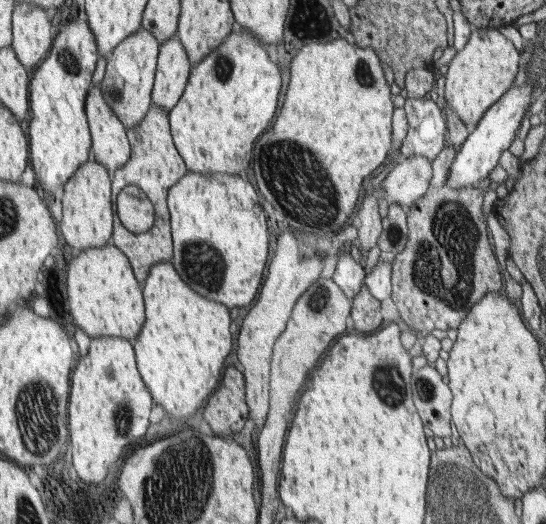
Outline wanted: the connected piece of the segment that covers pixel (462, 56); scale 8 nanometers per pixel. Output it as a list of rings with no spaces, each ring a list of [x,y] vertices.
[[[496,28],[472,29],[467,44],[443,70],[444,97],[469,132],[477,130],[482,116],[515,83],[520,67],[520,51]]]

